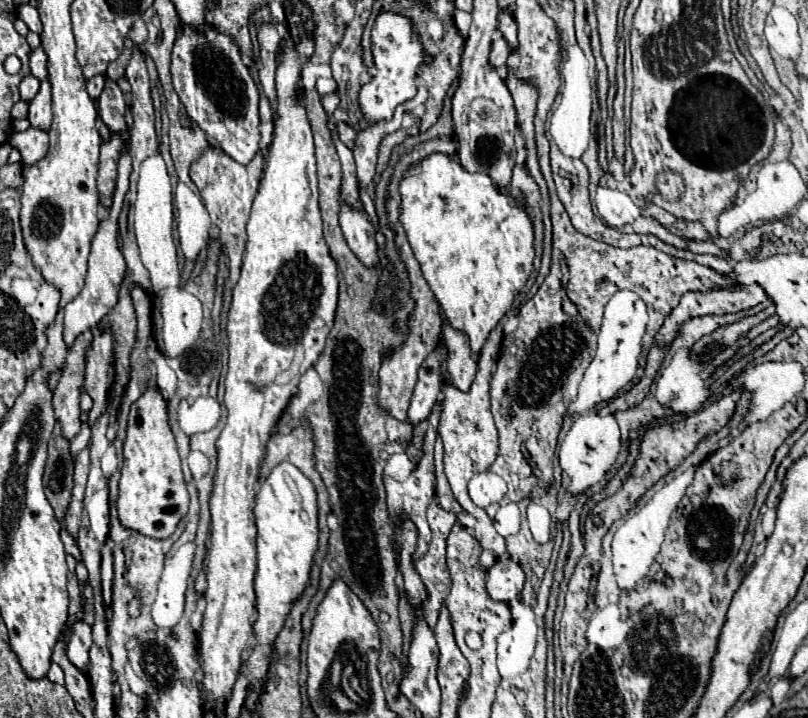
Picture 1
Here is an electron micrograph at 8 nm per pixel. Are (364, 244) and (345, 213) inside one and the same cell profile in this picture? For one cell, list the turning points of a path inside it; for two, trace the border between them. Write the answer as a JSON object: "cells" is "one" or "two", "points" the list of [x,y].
{"cells":"one","points":[[361,239]]}

